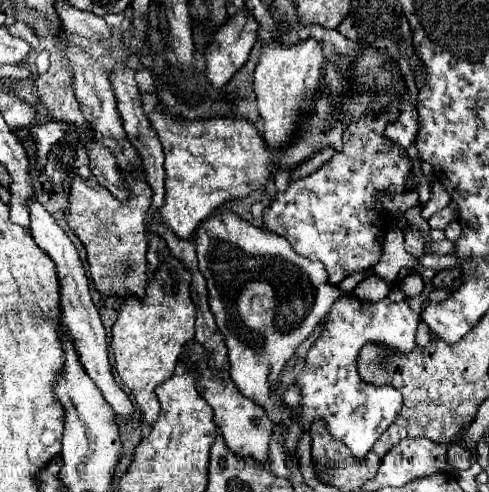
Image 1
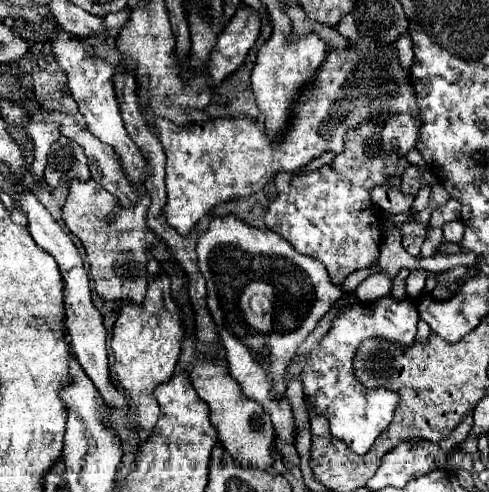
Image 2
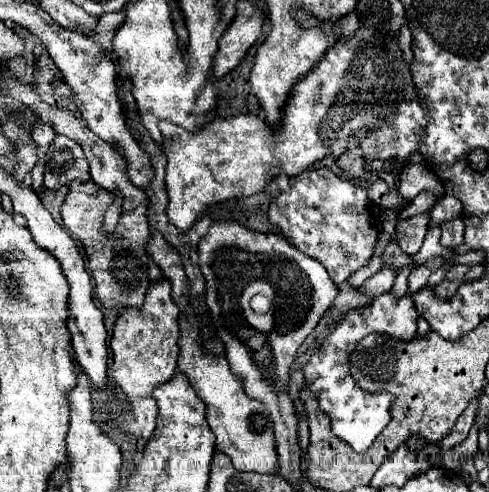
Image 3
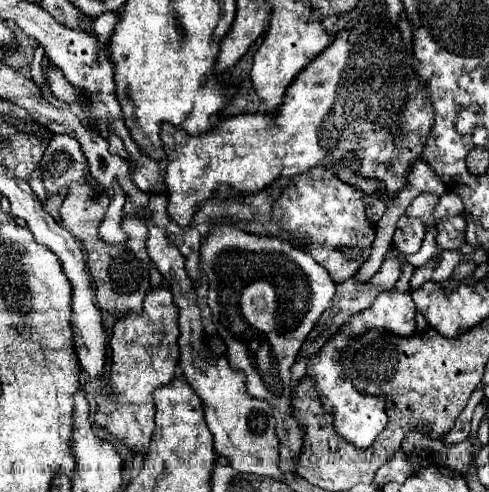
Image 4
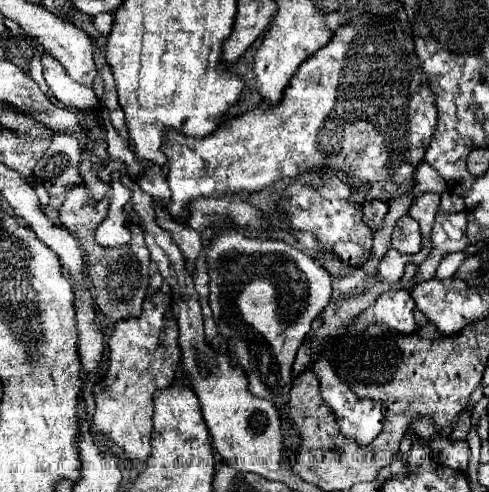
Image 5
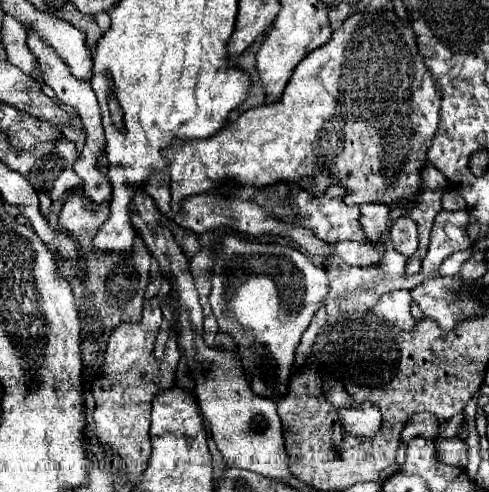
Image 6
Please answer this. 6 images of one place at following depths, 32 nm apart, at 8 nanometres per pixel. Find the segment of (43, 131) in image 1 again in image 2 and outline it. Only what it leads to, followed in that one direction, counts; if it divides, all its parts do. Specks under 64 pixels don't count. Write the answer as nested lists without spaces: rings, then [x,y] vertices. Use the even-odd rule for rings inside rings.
[[[32,120],[26,126],[26,134],[32,138],[34,142],[34,164],[32,164],[32,174],[34,180],[40,182],[42,180],[42,172],[46,166],[46,154],[50,150],[50,144],[54,140],[60,138],[60,128],[54,122],[40,122],[40,120]]]

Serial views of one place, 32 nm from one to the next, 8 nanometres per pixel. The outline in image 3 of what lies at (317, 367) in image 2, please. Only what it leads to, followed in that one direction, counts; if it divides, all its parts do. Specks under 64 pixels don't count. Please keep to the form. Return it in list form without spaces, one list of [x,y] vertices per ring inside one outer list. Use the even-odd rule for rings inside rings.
[[[390,292],[382,294],[374,298],[372,304],[346,312],[304,368],[304,384],[318,400],[320,410],[330,416],[332,432],[340,440],[348,442],[354,448],[354,452],[366,452],[376,440],[376,436],[388,426],[388,422],[392,420],[390,410],[396,396],[392,396],[390,392],[368,392],[354,384],[354,378],[350,376],[352,348],[356,348],[362,336],[368,334],[384,334],[400,342],[410,342],[416,338],[416,320],[418,312],[410,296],[396,298]]]

